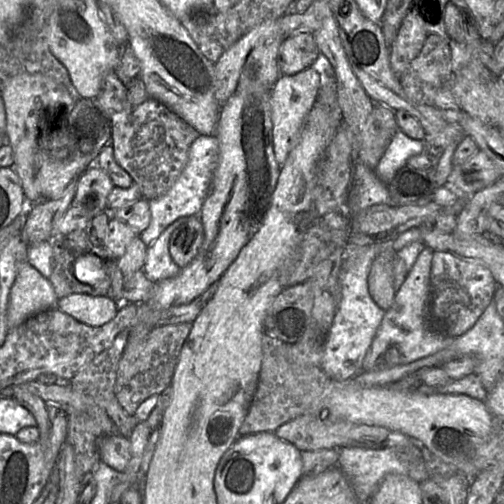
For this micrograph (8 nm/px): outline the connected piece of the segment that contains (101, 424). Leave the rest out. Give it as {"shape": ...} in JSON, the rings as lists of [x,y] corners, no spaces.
{"shape":[[[129,331],[120,333],[113,345],[97,355],[91,362],[82,368],[69,382],[44,385],[38,381],[28,381],[13,388],[23,388],[41,397],[46,403],[60,405],[67,414],[67,440],[71,443],[75,452],[77,472],[82,485],[88,483],[88,479],[96,470],[100,458],[100,439],[108,435],[119,435],[116,423],[110,418],[106,410],[94,399],[97,393],[115,393],[115,383],[118,372],[118,364],[123,356],[127,344]]]}

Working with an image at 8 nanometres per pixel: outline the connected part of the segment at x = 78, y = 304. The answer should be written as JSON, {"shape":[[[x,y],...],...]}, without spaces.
{"shape":[[[73,293],[61,298],[57,307],[89,326],[102,326],[110,322],[119,310],[119,305],[111,297],[86,293]]]}

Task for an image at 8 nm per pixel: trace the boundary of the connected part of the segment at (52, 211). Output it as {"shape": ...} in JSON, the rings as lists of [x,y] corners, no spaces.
{"shape":[[[78,178],[68,185],[61,197],[42,200],[32,206],[21,230],[27,245],[49,241],[55,223],[73,203],[77,180]]]}

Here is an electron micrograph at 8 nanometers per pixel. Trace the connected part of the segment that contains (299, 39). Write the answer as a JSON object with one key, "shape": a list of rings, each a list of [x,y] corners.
{"shape":[[[299,33],[284,38],[278,53],[280,75],[294,75],[318,63],[320,51],[314,33]]]}

